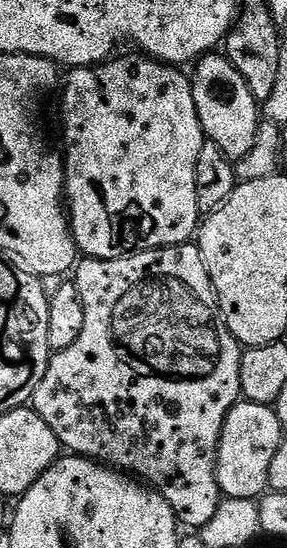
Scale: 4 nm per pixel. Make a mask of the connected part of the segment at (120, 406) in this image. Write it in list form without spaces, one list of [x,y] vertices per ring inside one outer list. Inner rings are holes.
[[[199,245],[164,246],[160,250],[142,250],[114,260],[84,258],[75,267],[74,281],[82,296],[82,308],[86,308],[86,321],[82,323],[82,333],[79,334],[78,340],[74,340],[74,344],[70,344],[70,348],[55,351],[49,357],[46,376],[34,392],[30,403],[31,409],[35,410],[38,416],[42,416],[46,424],[50,424],[50,432],[58,436],[60,445],[65,451],[81,458],[91,458],[143,480],[164,497],[166,504],[170,504],[181,527],[204,526],[210,520],[210,516],[218,512],[222,501],[216,475],[216,453],[218,440],[222,436],[224,418],[230,412],[230,408],[234,408],[242,398],[240,393],[242,347],[222,320],[220,305],[216,303],[216,293],[212,287],[212,277],[208,275]]]

